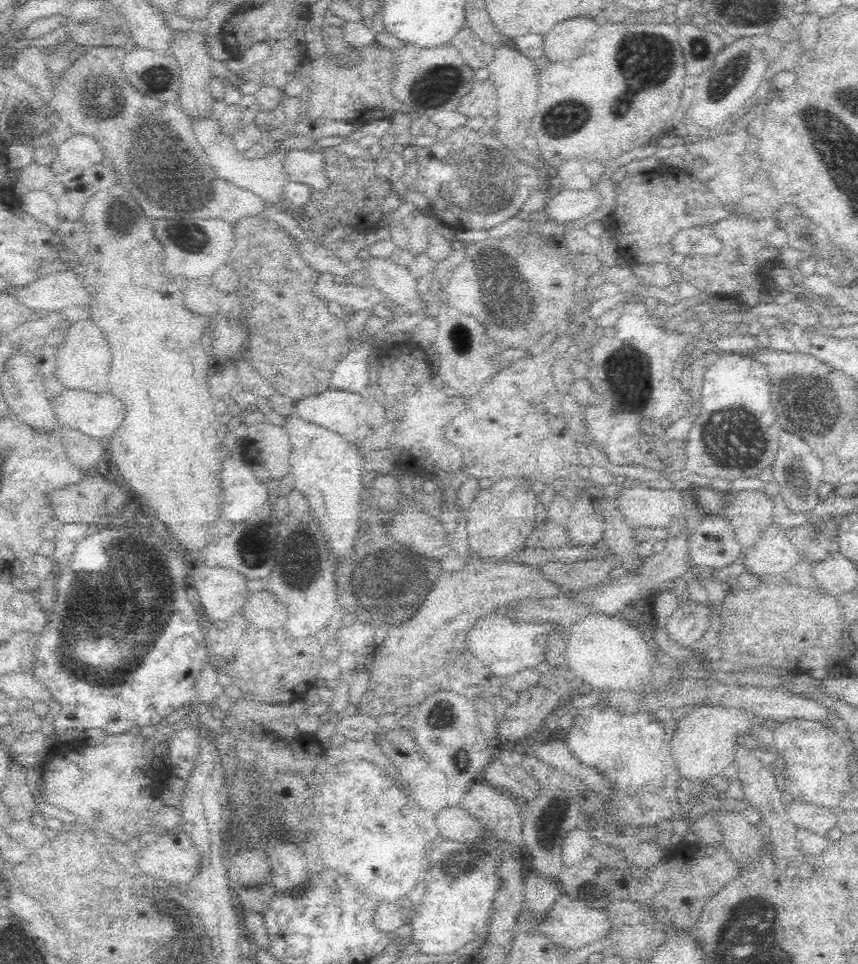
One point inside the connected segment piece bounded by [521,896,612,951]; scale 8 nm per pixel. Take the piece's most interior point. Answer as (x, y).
(571, 923)

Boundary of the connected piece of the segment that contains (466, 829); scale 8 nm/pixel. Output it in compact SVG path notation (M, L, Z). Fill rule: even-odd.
M448 806L436 814L436 826L446 840L458 840L458 842L470 842L476 840L482 832L482 826L476 818L473 818L462 808Z

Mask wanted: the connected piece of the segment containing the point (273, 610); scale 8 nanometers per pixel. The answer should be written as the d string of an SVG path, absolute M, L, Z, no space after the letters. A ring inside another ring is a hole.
M268 590L255 591L246 599L246 608L250 608L250 620L258 620L262 628L270 628L270 624L282 624L282 604L274 600L274 594Z

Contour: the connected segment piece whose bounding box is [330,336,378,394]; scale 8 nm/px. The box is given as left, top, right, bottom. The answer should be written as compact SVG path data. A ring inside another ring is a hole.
M376 336L372 338L364 338L362 342L358 342L332 370L330 376L330 386L336 390L344 390L344 392L364 392L366 382L368 382L368 370L366 370L366 356L370 356L370 352L378 350L378 342Z

